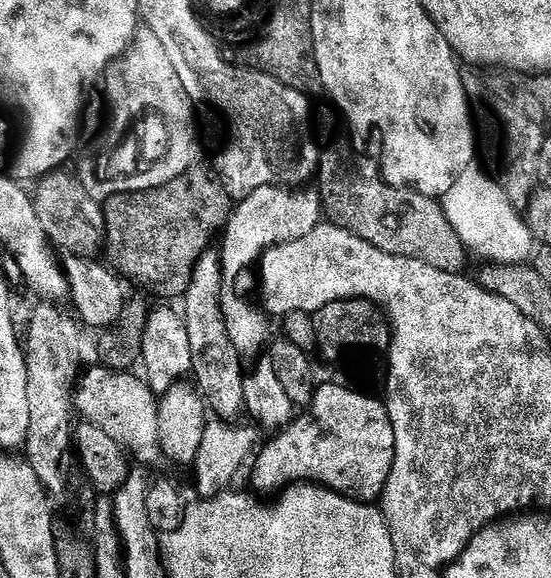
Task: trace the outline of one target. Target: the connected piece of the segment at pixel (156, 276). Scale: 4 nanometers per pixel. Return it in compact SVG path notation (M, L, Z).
M182 170L157 188L110 196L103 203L103 255L105 251L108 266L165 299L180 300L191 285L197 261L229 220L229 195L223 195L205 176L192 177Z

